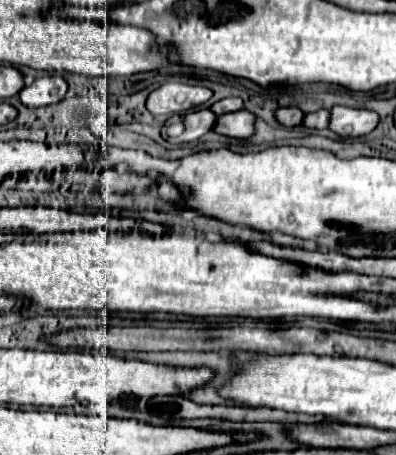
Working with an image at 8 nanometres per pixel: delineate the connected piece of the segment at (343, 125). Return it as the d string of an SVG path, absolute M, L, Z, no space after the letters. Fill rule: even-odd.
M333 106L329 112L331 112L329 130L339 134L339 136L345 136L345 132L349 132L347 136L351 136L351 138L365 136L379 122L379 114L373 112L373 110L357 110L357 108Z

